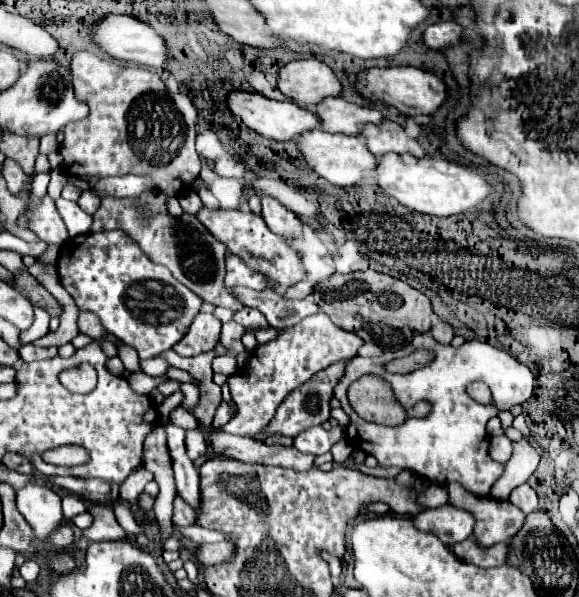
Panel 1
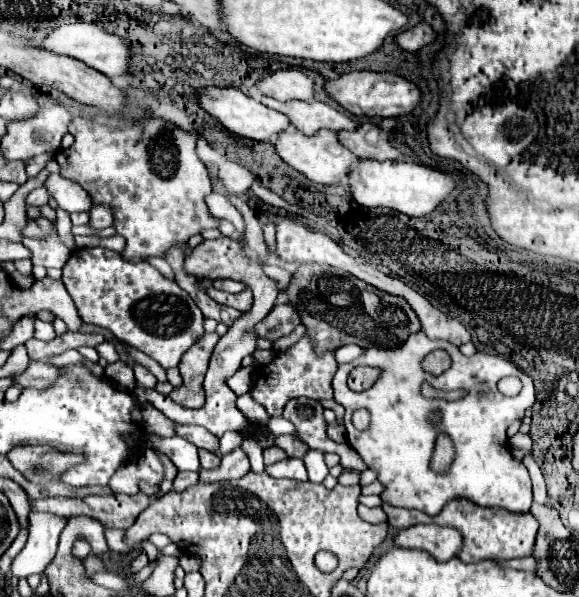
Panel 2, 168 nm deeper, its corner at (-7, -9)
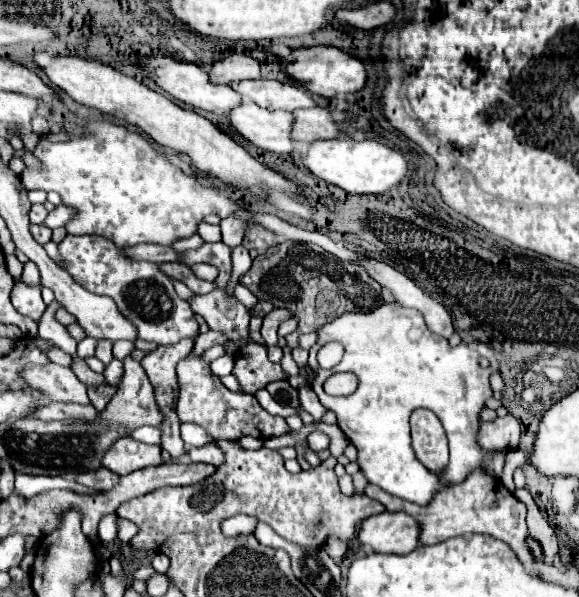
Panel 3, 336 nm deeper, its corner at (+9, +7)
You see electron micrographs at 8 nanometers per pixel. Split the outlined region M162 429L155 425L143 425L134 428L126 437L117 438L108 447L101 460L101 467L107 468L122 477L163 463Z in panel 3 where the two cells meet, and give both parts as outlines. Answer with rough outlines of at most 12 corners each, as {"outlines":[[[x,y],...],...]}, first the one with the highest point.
{"outlines":[[[134,428],[128,436],[143,444],[161,445],[162,429]],[[126,435],[108,447],[101,467],[122,477],[163,463],[161,445]]]}

